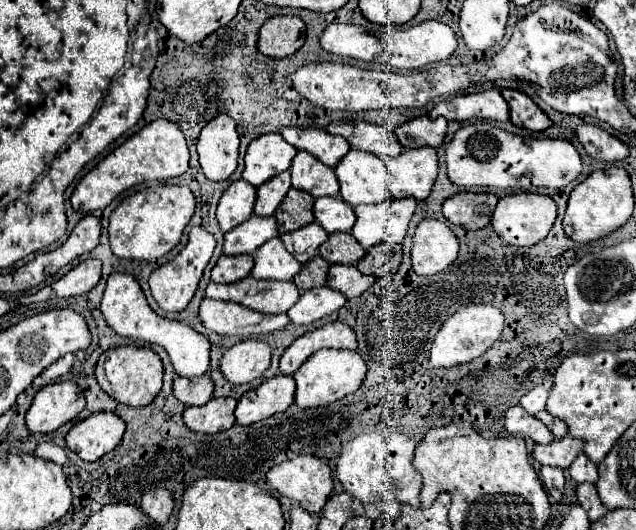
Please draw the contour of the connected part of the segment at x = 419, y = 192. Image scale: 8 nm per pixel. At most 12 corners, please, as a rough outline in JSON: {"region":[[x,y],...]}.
{"region":[[431,146],[391,158],[391,198],[425,200],[437,178]]}

